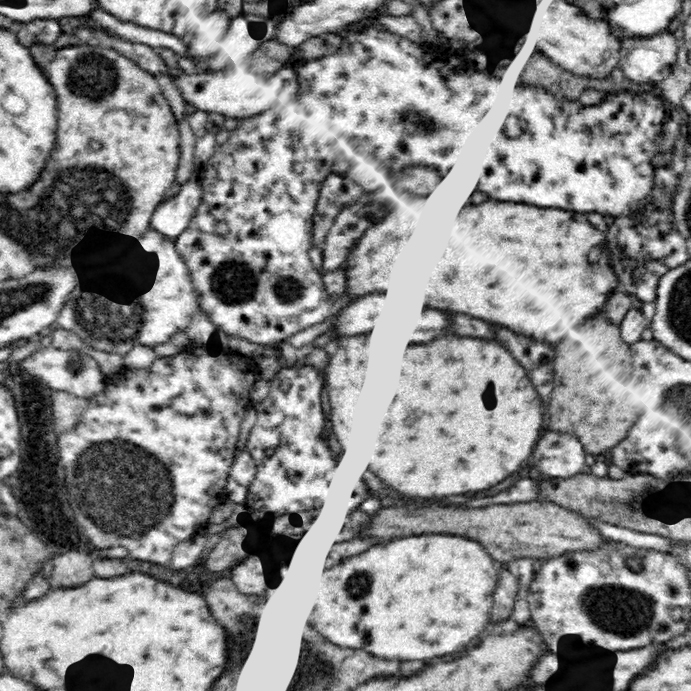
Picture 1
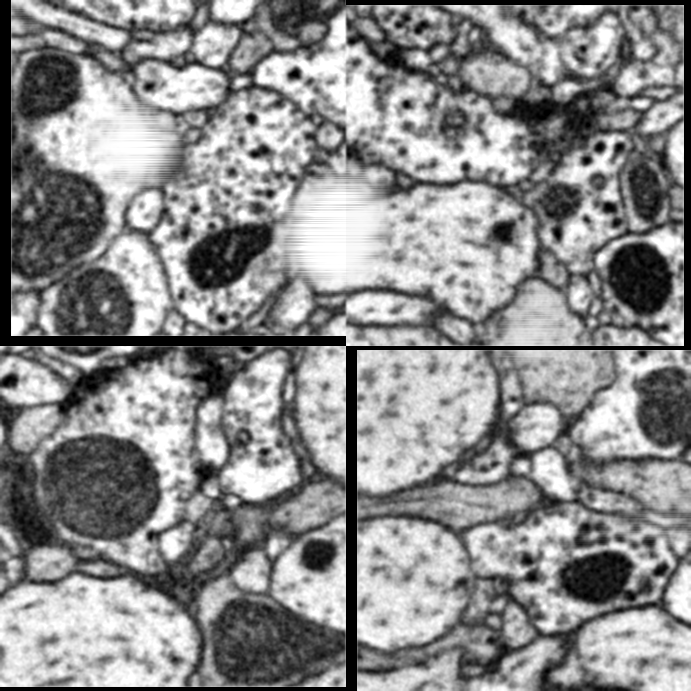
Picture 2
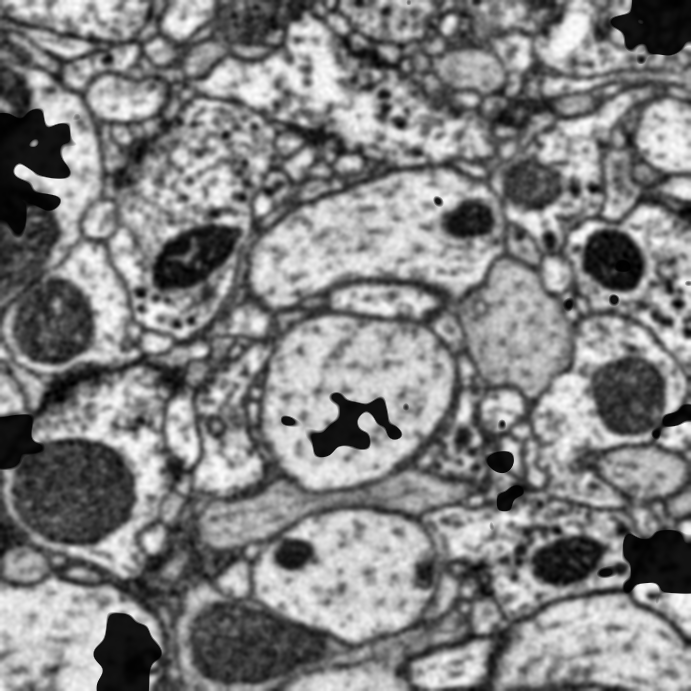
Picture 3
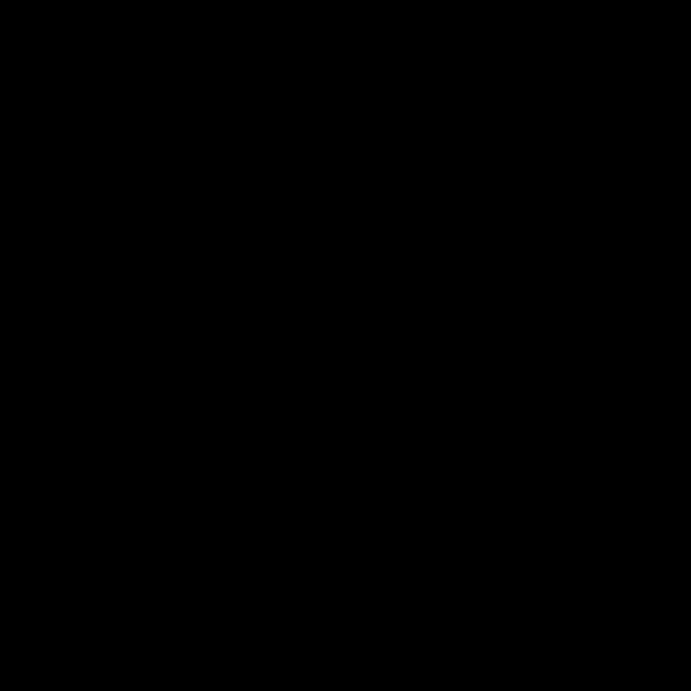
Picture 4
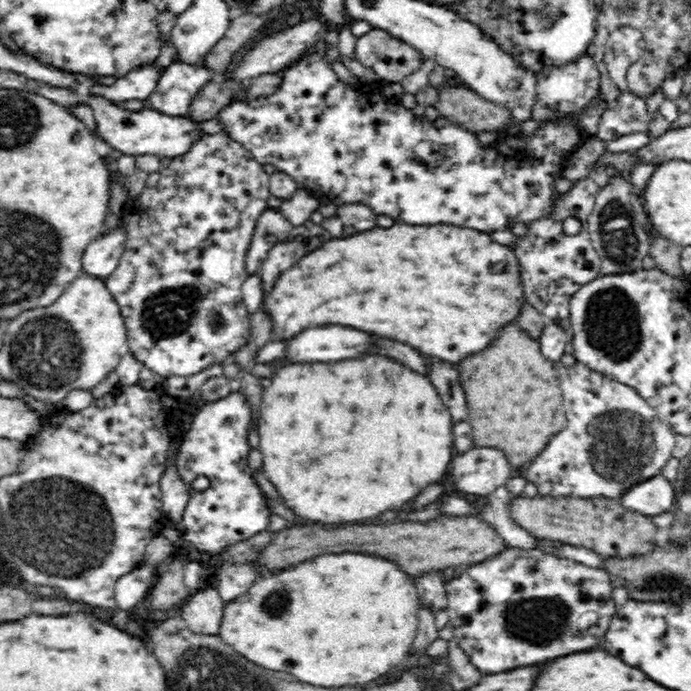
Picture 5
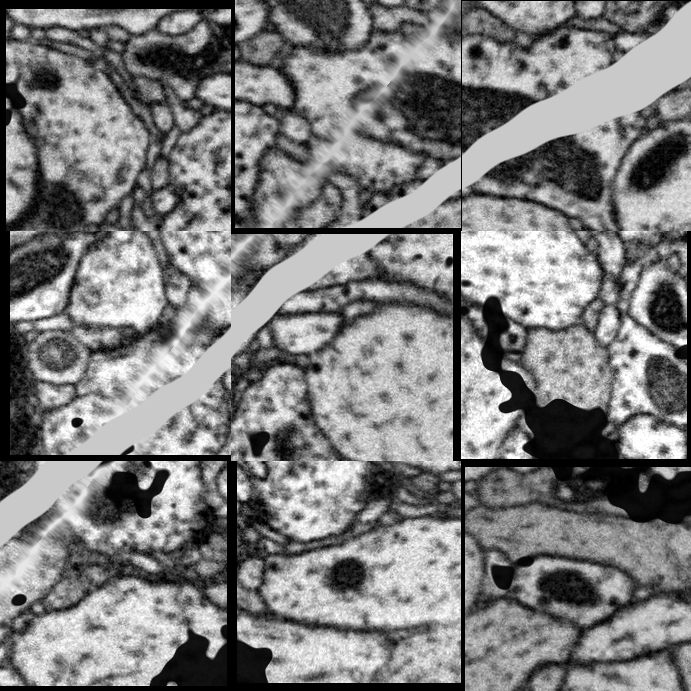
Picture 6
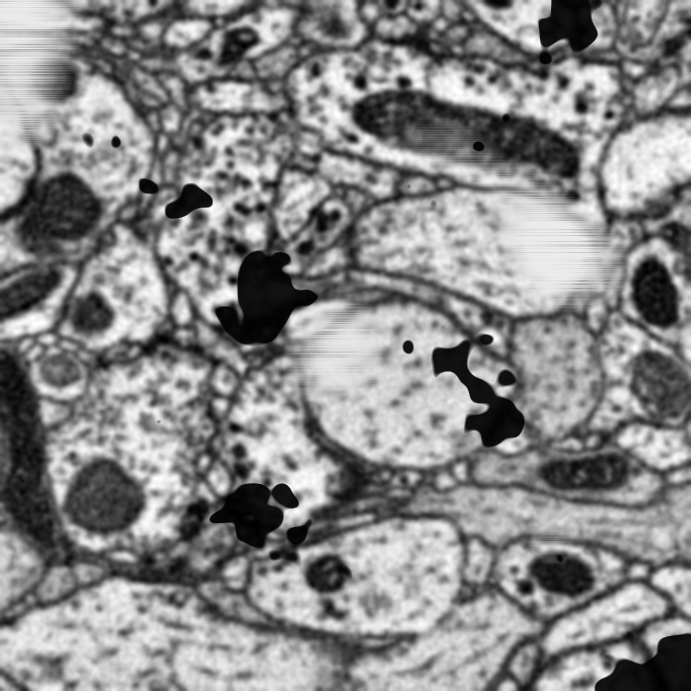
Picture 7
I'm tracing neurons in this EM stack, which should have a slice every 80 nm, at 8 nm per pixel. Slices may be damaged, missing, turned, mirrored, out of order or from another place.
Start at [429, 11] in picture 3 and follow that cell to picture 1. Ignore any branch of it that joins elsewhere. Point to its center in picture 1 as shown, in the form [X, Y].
[458, 20]

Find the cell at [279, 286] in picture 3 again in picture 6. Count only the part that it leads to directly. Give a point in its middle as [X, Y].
[513, 255]

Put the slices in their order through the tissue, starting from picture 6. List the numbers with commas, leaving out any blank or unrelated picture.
6, 7, 1, 5, 2, 3

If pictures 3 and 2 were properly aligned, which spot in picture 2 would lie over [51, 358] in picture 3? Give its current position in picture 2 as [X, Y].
[80, 353]

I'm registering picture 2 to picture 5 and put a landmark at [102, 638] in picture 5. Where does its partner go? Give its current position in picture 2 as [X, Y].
[146, 598]

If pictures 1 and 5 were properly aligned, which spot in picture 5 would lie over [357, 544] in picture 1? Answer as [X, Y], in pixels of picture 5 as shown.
[275, 567]

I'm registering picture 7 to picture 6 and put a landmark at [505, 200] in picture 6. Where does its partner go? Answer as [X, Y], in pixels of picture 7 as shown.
[492, 192]

